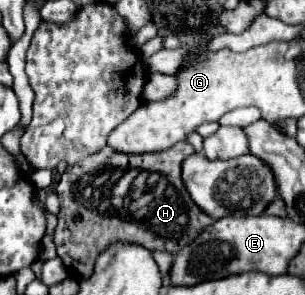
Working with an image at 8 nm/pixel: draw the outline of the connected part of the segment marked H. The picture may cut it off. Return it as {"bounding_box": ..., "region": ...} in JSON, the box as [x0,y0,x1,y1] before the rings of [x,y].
{"bounding_box":[54,142,214,278],"region":[[[178,142],[174,144],[172,148],[164,150],[164,152],[150,152],[150,154],[122,154],[122,152],[114,152],[114,148],[110,146],[104,146],[102,150],[90,154],[90,158],[84,158],[82,162],[74,164],[74,166],[68,166],[56,186],[56,194],[62,202],[60,206],[60,212],[58,212],[58,226],[56,226],[56,234],[54,234],[54,244],[58,248],[58,256],[62,258],[64,266],[68,268],[68,272],[72,272],[74,276],[80,276],[80,278],[88,278],[92,274],[92,268],[94,268],[94,260],[96,256],[110,244],[110,242],[136,242],[148,250],[168,250],[170,254],[178,252],[182,246],[190,244],[208,224],[212,224],[214,220],[206,214],[202,214],[202,210],[198,206],[194,206],[194,202],[190,200],[190,196],[186,194],[186,188],[184,188],[184,198],[182,198],[182,178],[180,178],[180,164],[186,156],[194,154],[194,148],[188,144],[188,142]]]}

